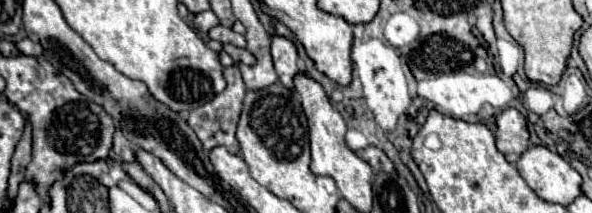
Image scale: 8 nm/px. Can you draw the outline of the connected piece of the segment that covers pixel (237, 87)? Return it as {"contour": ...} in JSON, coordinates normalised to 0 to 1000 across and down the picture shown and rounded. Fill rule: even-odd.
{"contour":[[[400,305],[380,315],[377,352],[380,352],[380,380],[383,380],[380,427],[370,437],[367,455],[360,455],[353,484],[326,512],[316,549],[316,577],[326,596],[329,634],[340,653],[346,709],[353,709],[363,681],[380,681],[390,718],[404,718],[404,671],[397,653],[397,606],[400,606],[400,568],[404,568],[407,493],[410,493],[410,455],[414,455],[414,390],[407,371],[407,343],[404,343]]]}

